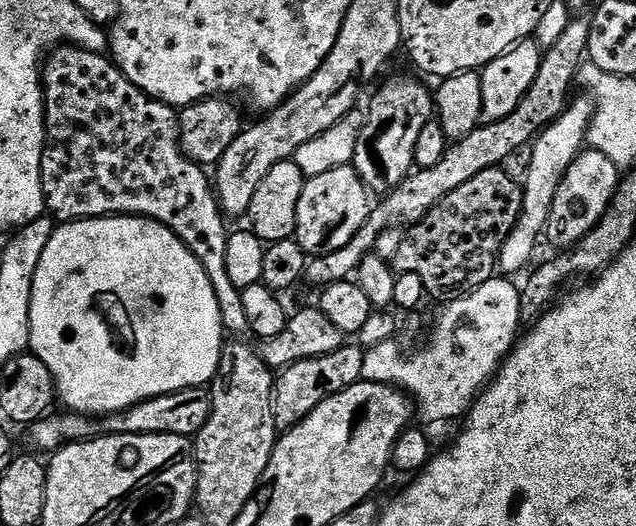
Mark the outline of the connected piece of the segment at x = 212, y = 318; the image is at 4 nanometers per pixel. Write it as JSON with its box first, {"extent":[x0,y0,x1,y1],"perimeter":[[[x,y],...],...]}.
{"extent":[30,216,226,416],"perimeter":[[[135,216],[83,218],[81,222],[65,222],[57,225],[55,232],[50,236],[50,244],[46,244],[46,252],[42,252],[42,260],[38,260],[38,272],[34,272],[34,288],[32,289],[32,299],[30,300],[30,350],[31,353],[36,355],[38,360],[42,360],[42,364],[46,364],[46,368],[50,368],[52,379],[56,385],[56,397],[59,405],[62,404],[65,406],[63,407],[65,411],[85,416],[97,416],[96,414],[100,414],[99,416],[109,416],[129,410],[132,406],[147,401],[148,398],[157,398],[163,394],[173,394],[179,390],[194,390],[207,387],[216,374],[216,369],[220,363],[220,353],[224,351],[225,345],[226,331],[222,324],[222,316],[218,312],[218,296],[214,296],[214,288],[210,284],[210,280],[206,276],[202,264],[198,264],[198,260],[190,252],[190,248],[186,248],[186,244],[182,244],[182,240],[178,240],[178,236],[174,236],[174,232],[170,232],[170,228],[166,228],[161,222]]]}

